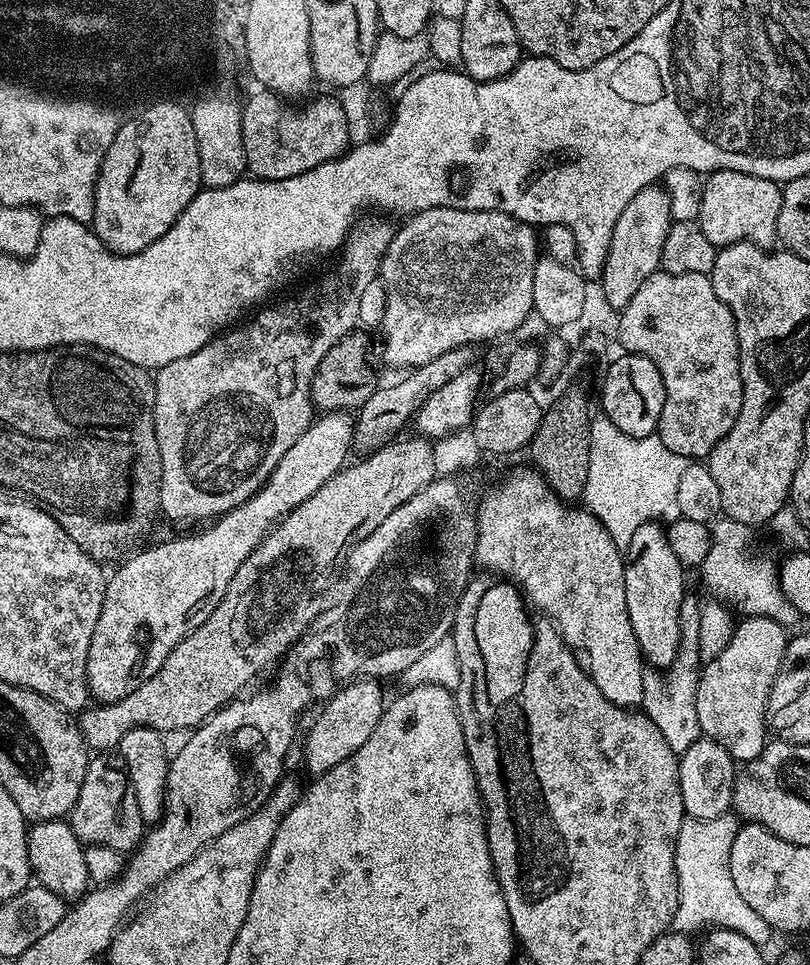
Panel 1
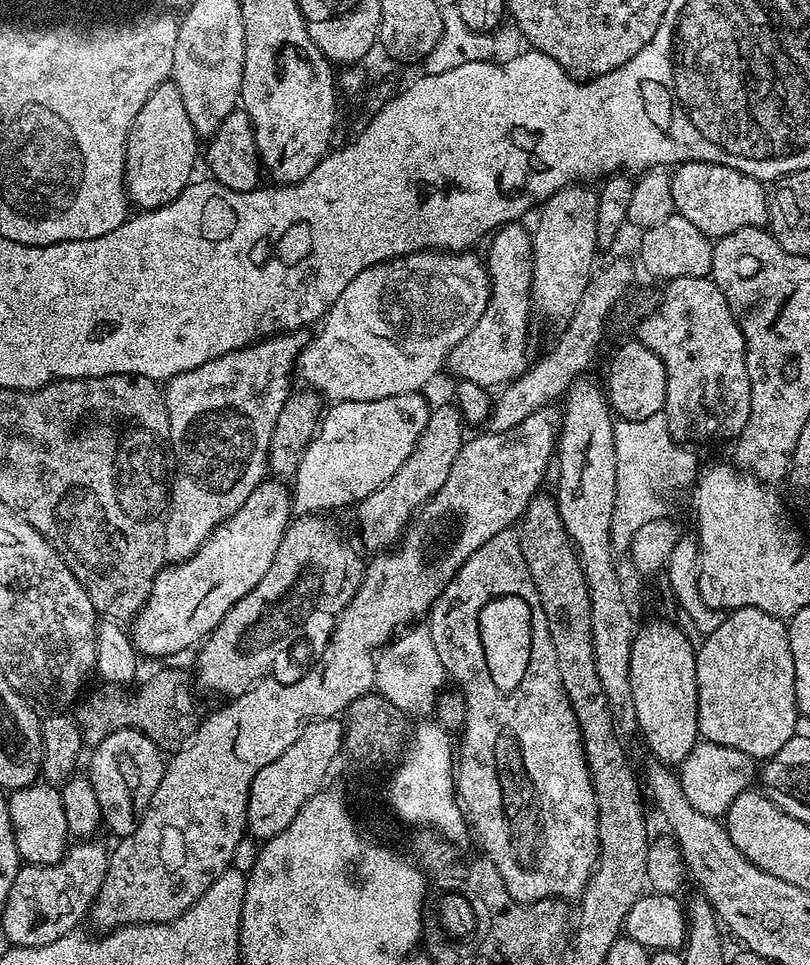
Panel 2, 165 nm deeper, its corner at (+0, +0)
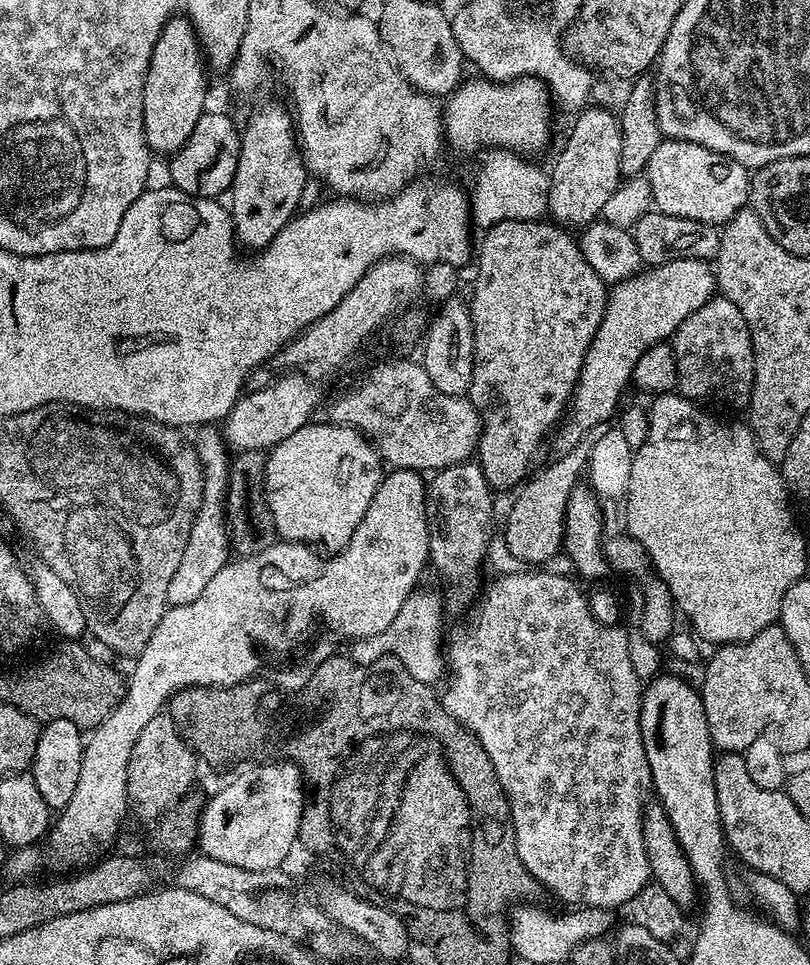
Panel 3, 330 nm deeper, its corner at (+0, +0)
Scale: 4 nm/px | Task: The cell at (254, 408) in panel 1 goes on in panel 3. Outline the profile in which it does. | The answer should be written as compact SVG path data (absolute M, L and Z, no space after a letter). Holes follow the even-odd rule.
M204 426L194 436L196 457L200 460L200 468L204 471L202 486L202 502L196 511L194 526L190 530L190 538L186 542L186 550L182 550L182 562L178 562L178 570L174 570L174 578L170 578L168 604L185 604L194 602L202 590L222 566L230 559L230 541L226 523L226 501L228 499L228 474L230 471L229 449L221 429L216 426Z

